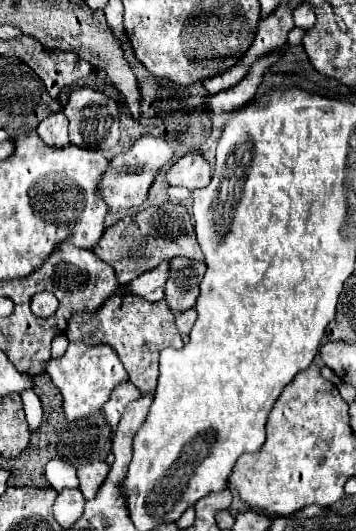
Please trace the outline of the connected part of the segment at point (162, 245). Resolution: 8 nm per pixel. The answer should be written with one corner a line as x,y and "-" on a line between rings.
163,203
161,207
147,207
135,215
119,219
109,229
105,229
103,237
93,247
93,253
115,269
121,285
127,285
141,273
155,269
161,261
169,261
177,255
203,261
203,253
195,237
191,215
183,205
175,203

